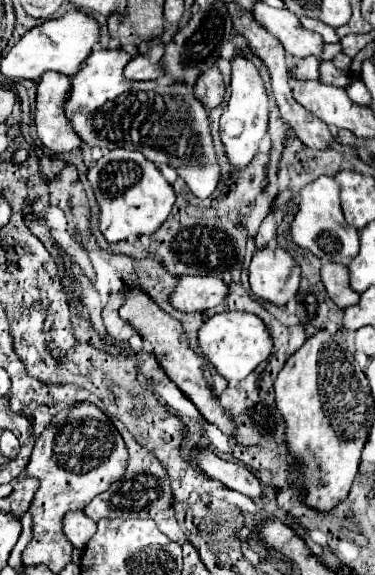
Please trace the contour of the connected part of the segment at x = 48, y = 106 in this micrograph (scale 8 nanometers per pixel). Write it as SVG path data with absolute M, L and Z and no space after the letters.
M46 72L38 82L36 132L50 154L72 152L82 144L82 140L74 134L74 128L70 126L70 122L66 122L66 116L62 112L68 90L70 78L64 74Z

